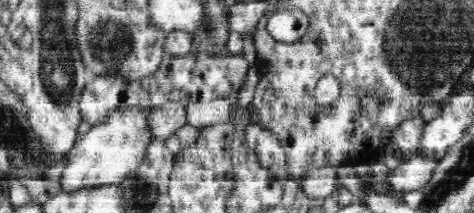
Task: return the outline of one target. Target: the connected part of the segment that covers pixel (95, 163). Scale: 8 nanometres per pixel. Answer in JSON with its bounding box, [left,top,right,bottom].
[60,106,151,194]

